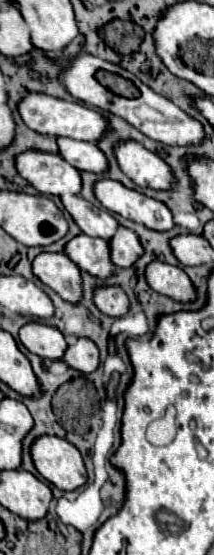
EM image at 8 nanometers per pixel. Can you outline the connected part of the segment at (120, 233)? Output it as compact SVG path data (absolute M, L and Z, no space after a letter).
M119 227L111 239L111 259L117 267L131 267L143 255L143 251L145 249L139 241L139 235L131 229Z

